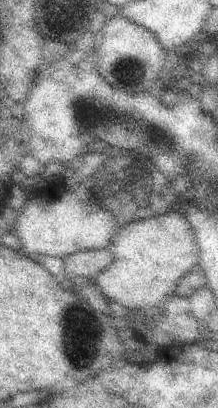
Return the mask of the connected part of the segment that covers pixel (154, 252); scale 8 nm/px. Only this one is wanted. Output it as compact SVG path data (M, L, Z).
M169 210L161 216L137 220L131 224L121 226L115 236L111 238L109 244L111 258L115 258L105 270L101 270L91 282L99 288L101 296L107 298L113 304L123 304L125 308L155 308L155 306L165 306L167 300L175 294L177 284L183 280L183 276L193 270L193 266L199 264L199 246L195 242L195 234L189 226L189 222L183 218L183 214L177 214L175 210Z

